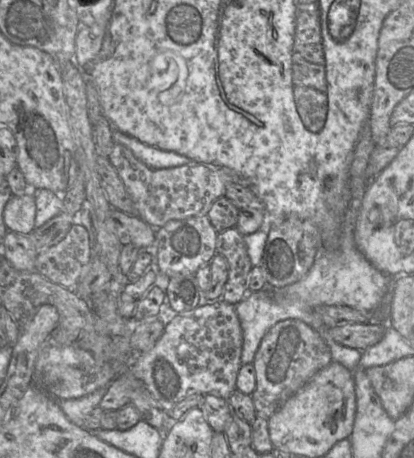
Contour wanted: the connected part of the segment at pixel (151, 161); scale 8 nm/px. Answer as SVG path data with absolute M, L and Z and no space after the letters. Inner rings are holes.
M112 128L112 140L129 148L134 156L142 163L153 169L164 169L182 165L207 165L175 152L164 151L159 148L142 143L138 139L127 135L117 128Z

